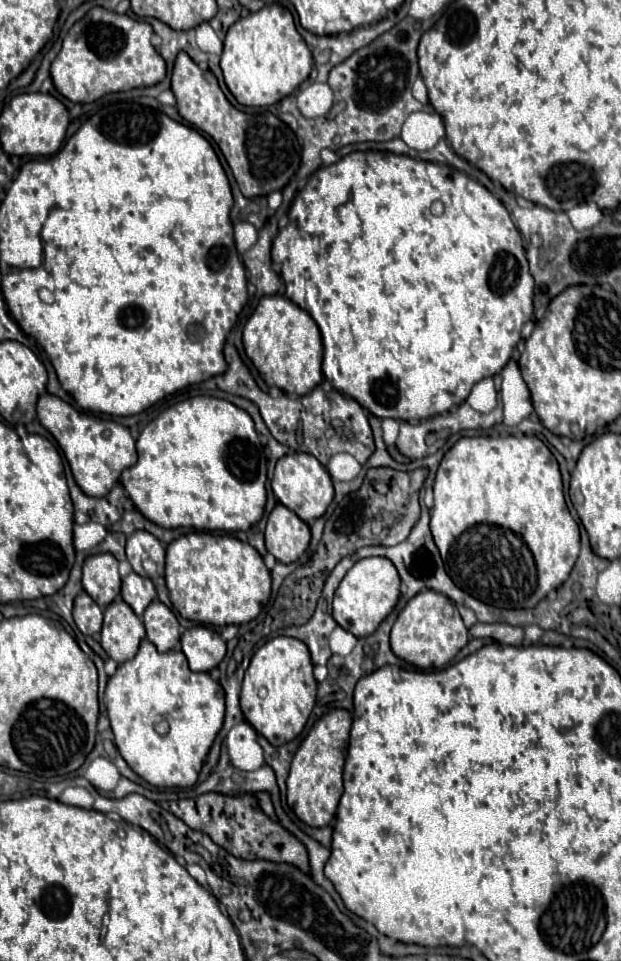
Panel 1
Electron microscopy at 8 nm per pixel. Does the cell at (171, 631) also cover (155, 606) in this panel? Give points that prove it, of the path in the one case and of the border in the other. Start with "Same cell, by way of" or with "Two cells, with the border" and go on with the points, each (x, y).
Same cell, by way of (172, 627)

